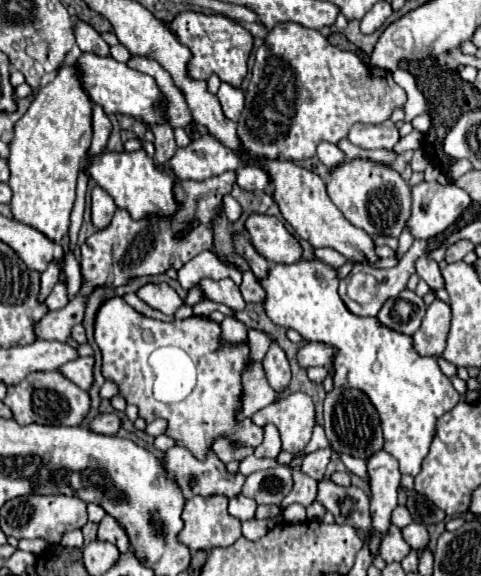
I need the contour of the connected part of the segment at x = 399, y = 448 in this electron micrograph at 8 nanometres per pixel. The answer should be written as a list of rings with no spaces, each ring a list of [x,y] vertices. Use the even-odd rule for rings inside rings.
[[[322,260],[296,262],[296,264],[274,264],[266,280],[262,280],[266,290],[266,314],[268,318],[284,328],[294,328],[308,342],[324,342],[332,344],[338,354],[334,360],[334,386],[350,386],[368,394],[372,404],[376,406],[382,428],[384,428],[384,450],[394,456],[400,464],[402,474],[416,476],[420,472],[422,460],[428,454],[432,440],[436,438],[436,420],[452,410],[460,402],[460,394],[454,390],[452,380],[442,374],[436,358],[422,358],[414,352],[412,338],[400,332],[388,330],[378,324],[376,318],[360,318],[354,316],[338,296],[338,276],[336,270]]]

